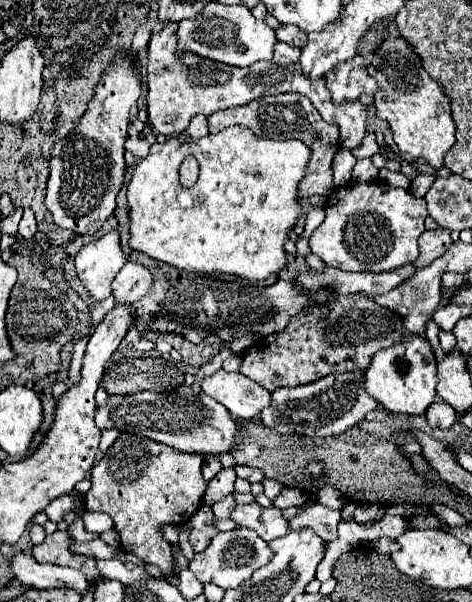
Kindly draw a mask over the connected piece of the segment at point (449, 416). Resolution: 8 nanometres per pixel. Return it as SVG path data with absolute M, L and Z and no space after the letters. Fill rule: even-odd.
M436 400L436 402L432 402L430 406L428 406L428 410L426 410L426 420L428 420L428 424L432 426L432 428L450 428L452 424L454 424L454 420L456 420L456 412L446 404L446 402L440 402L440 400Z

